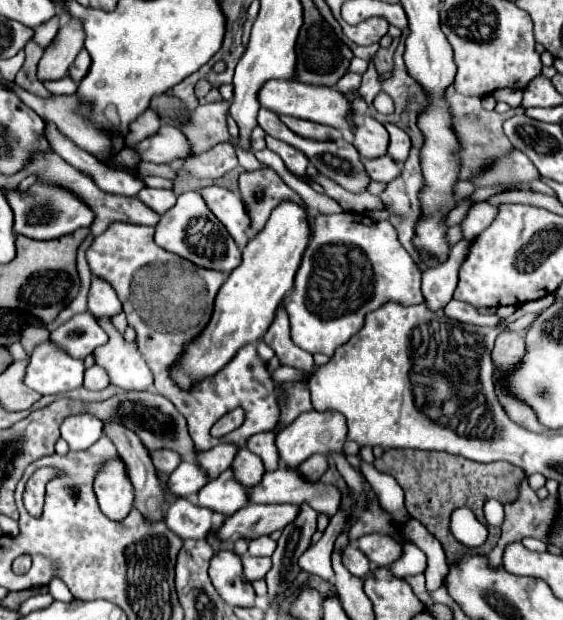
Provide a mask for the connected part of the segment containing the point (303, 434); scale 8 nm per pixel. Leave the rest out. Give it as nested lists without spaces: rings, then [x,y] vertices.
[[[309,410],[307,414],[301,414],[299,418],[295,418],[295,422],[287,428],[283,428],[277,434],[277,448],[281,454],[281,462],[285,466],[299,466],[301,462],[305,462],[309,456],[313,454],[331,454],[337,452],[346,457],[347,461],[357,470],[360,468],[360,459],[358,455],[345,455],[343,452],[343,442],[347,438],[347,424],[343,414],[337,414],[333,410],[329,412],[317,412],[317,410]]]

